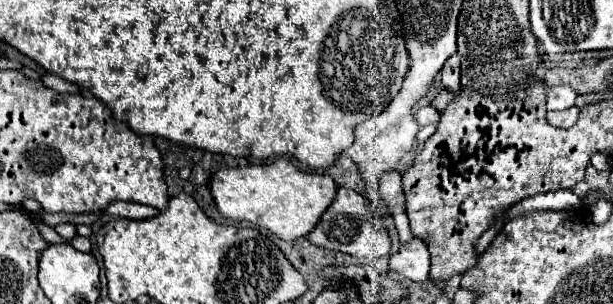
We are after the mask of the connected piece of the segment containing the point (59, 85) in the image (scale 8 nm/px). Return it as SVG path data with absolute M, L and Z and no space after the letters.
M47 73L47 75L43 75L43 83L45 83L47 87L55 89L57 93L71 93L71 95L75 95L75 93L81 93L81 89L79 89L77 85L71 85L71 83L63 81L61 77L57 77L57 75L53 75L53 73Z

